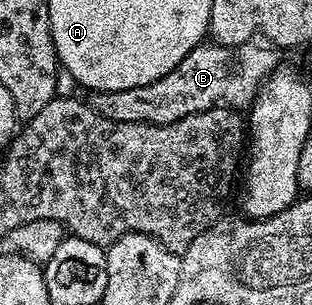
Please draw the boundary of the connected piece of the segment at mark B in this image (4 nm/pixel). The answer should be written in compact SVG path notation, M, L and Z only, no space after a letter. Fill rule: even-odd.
M255 41L244 46L201 44L194 47L173 70L166 72L162 80L154 80L154 84L126 88L122 92L92 92L87 95L86 101L94 112L106 116L106 120L148 122L152 126L165 126L221 104L248 108L278 65L277 51L271 45L256 45Z

